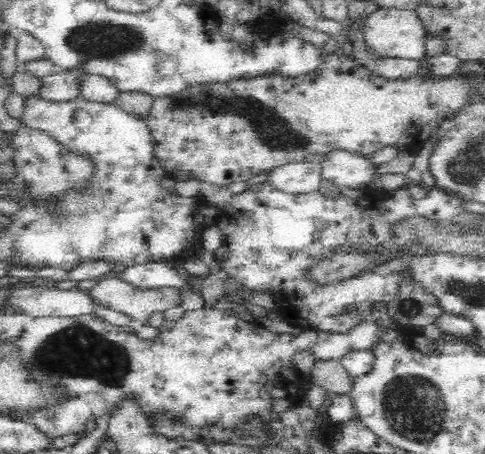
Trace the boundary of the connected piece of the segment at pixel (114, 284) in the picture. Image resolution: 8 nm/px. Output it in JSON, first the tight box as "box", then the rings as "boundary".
{"box":[89,275,181,325],"boundary":[[[117,275],[96,284],[89,294],[97,306],[123,312],[132,321],[147,325],[153,312],[165,312],[180,306],[179,292],[181,289],[168,287],[137,289]]]}

